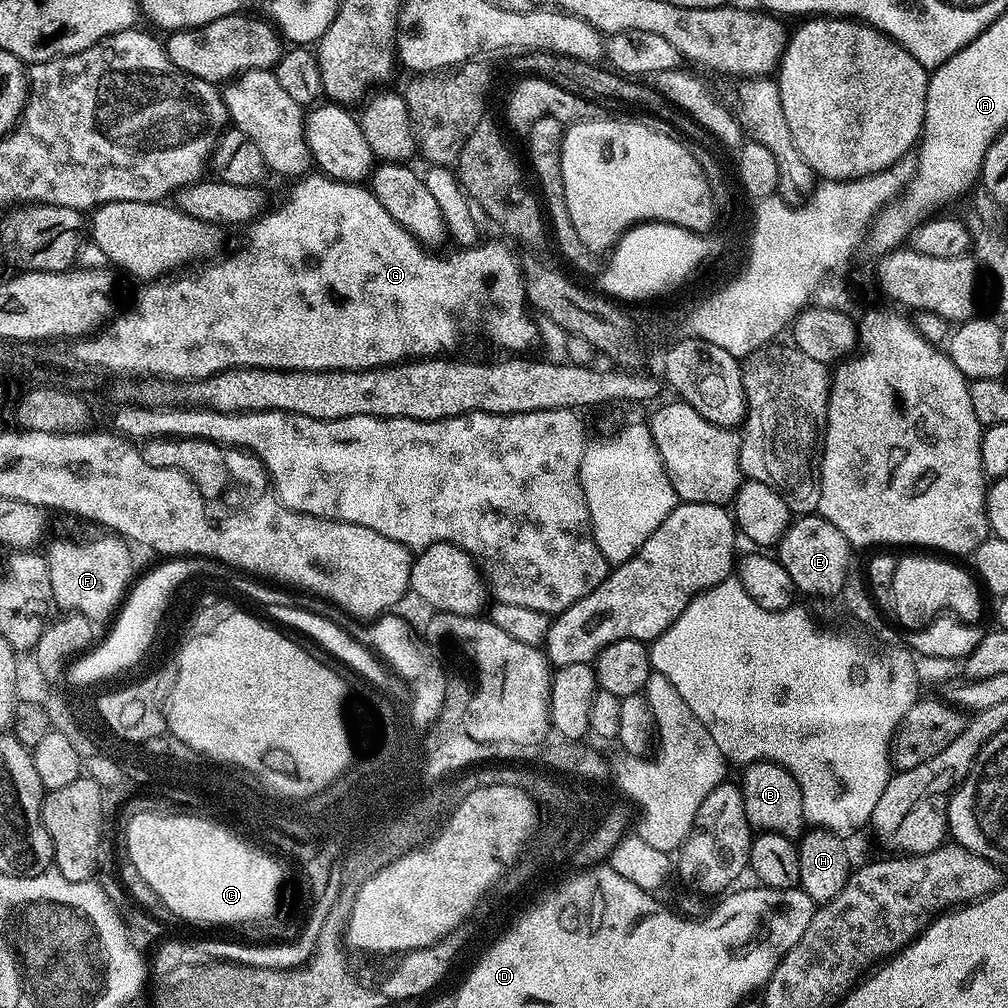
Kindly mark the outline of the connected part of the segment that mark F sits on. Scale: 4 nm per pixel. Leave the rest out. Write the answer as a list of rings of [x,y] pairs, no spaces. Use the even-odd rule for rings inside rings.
[[[104,534],[108,536],[88,536],[85,540],[79,540],[76,536],[60,536],[48,544],[46,559],[50,570],[50,590],[52,599],[57,609],[65,613],[77,612],[94,622],[100,620],[111,621],[116,616],[118,609],[124,603],[128,595],[132,576],[132,552],[129,541],[119,534]]]

